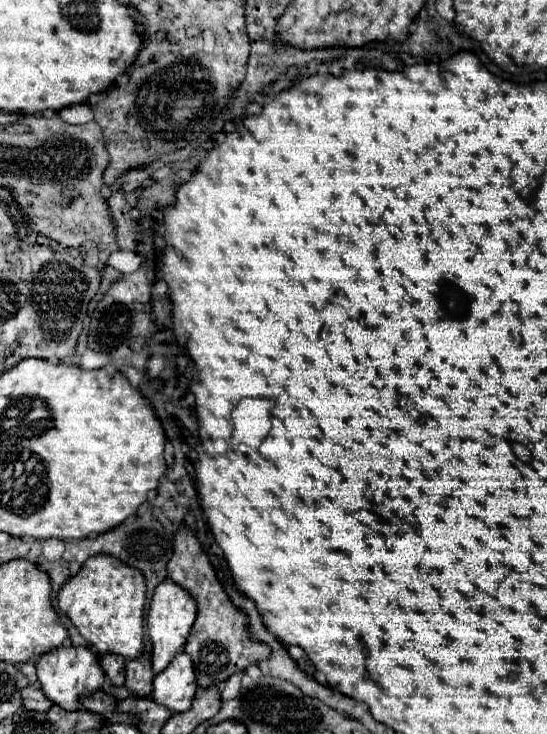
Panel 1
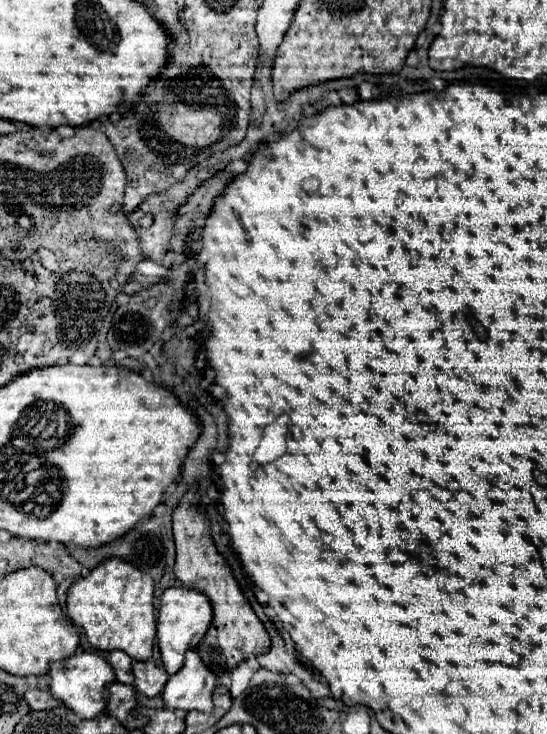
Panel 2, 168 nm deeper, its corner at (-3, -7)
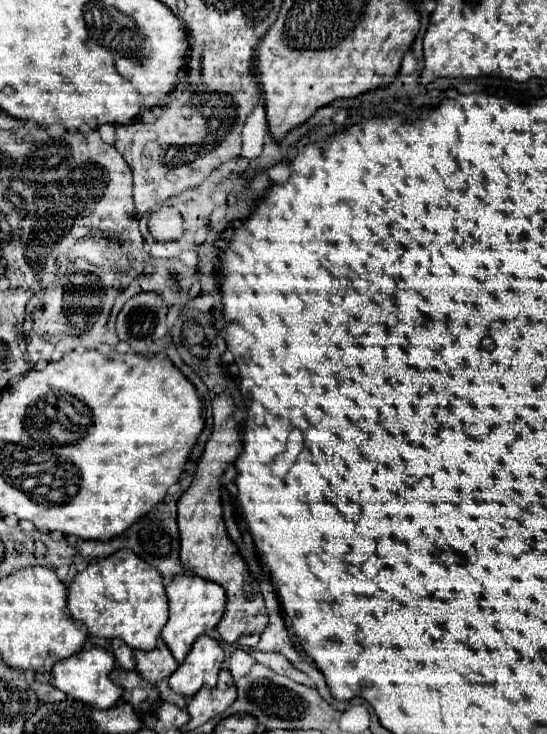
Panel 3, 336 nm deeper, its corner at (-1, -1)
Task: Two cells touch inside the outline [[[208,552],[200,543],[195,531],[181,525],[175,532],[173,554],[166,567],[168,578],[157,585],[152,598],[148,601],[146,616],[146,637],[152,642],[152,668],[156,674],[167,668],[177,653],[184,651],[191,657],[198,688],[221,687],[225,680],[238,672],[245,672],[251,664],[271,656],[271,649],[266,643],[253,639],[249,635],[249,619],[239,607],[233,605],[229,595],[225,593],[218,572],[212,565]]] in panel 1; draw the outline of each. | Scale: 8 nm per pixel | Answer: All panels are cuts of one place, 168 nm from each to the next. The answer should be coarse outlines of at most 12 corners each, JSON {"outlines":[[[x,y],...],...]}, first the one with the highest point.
{"outlines":[[[175,532],[168,578],[197,602],[184,652],[198,688],[271,656],[249,635],[196,532]],[[171,578],[157,585],[145,615],[152,668],[184,651],[195,598]]]}

